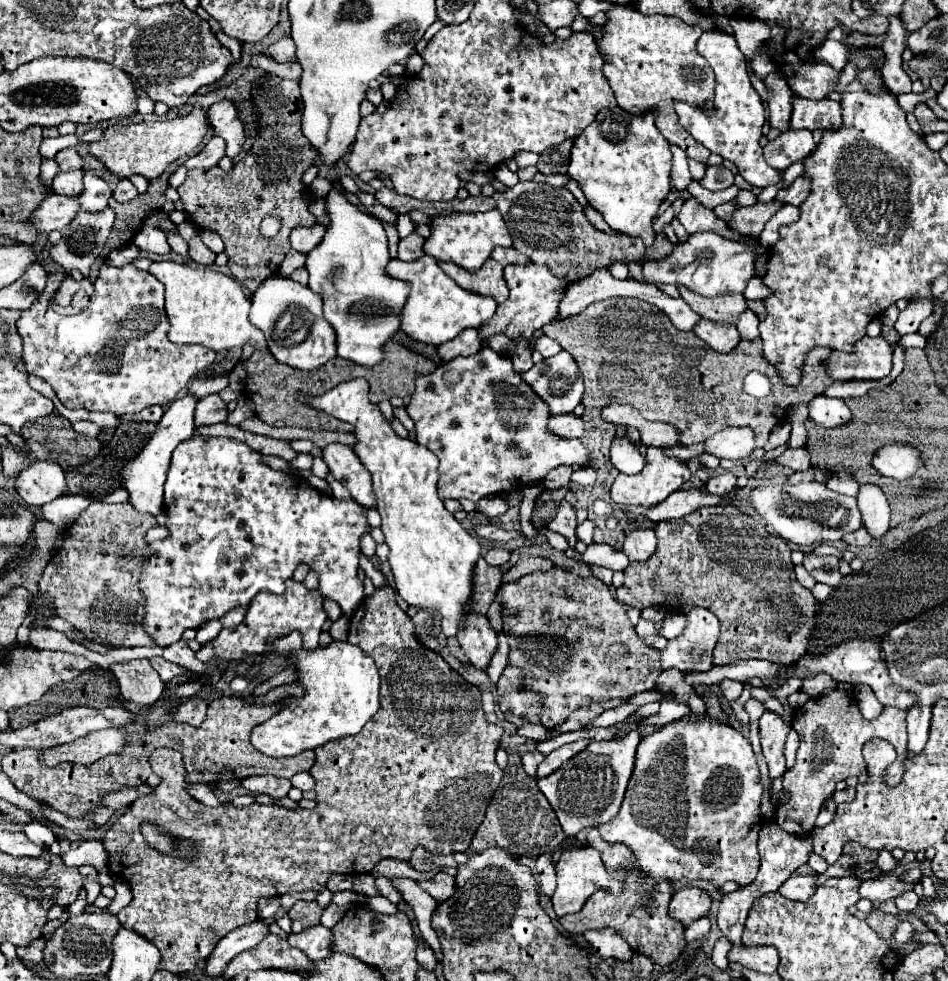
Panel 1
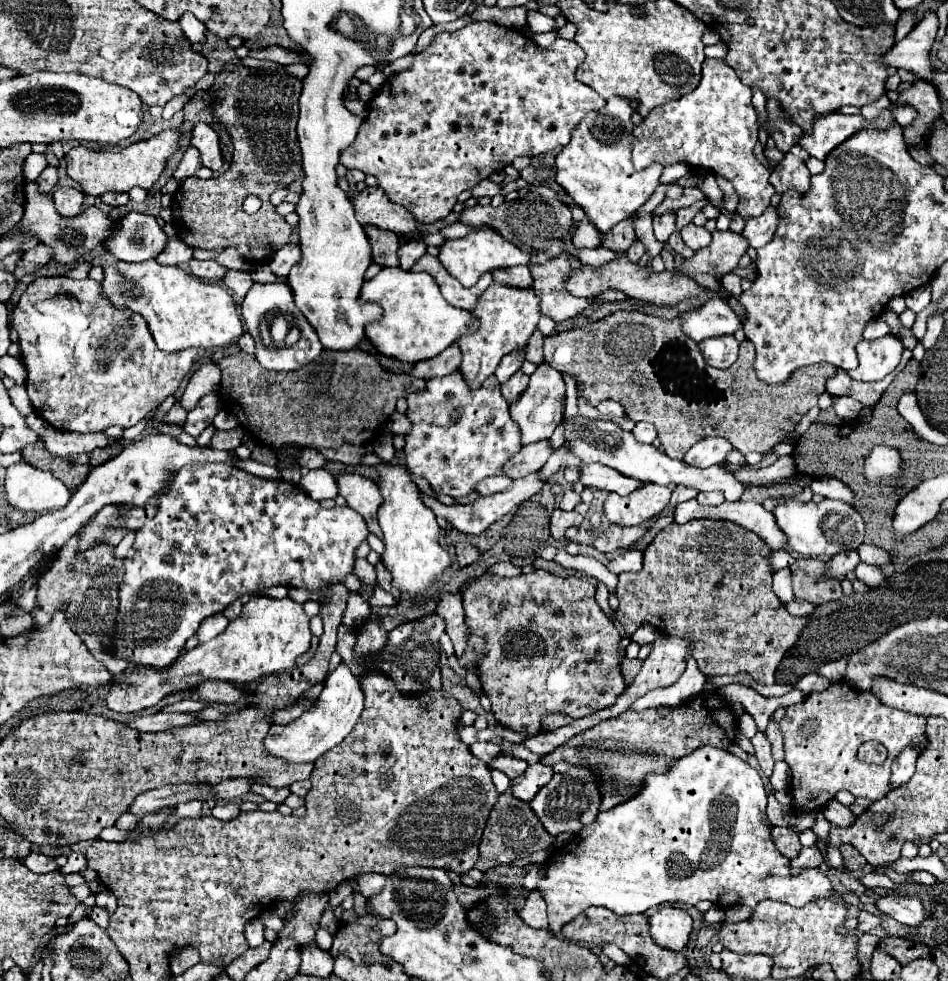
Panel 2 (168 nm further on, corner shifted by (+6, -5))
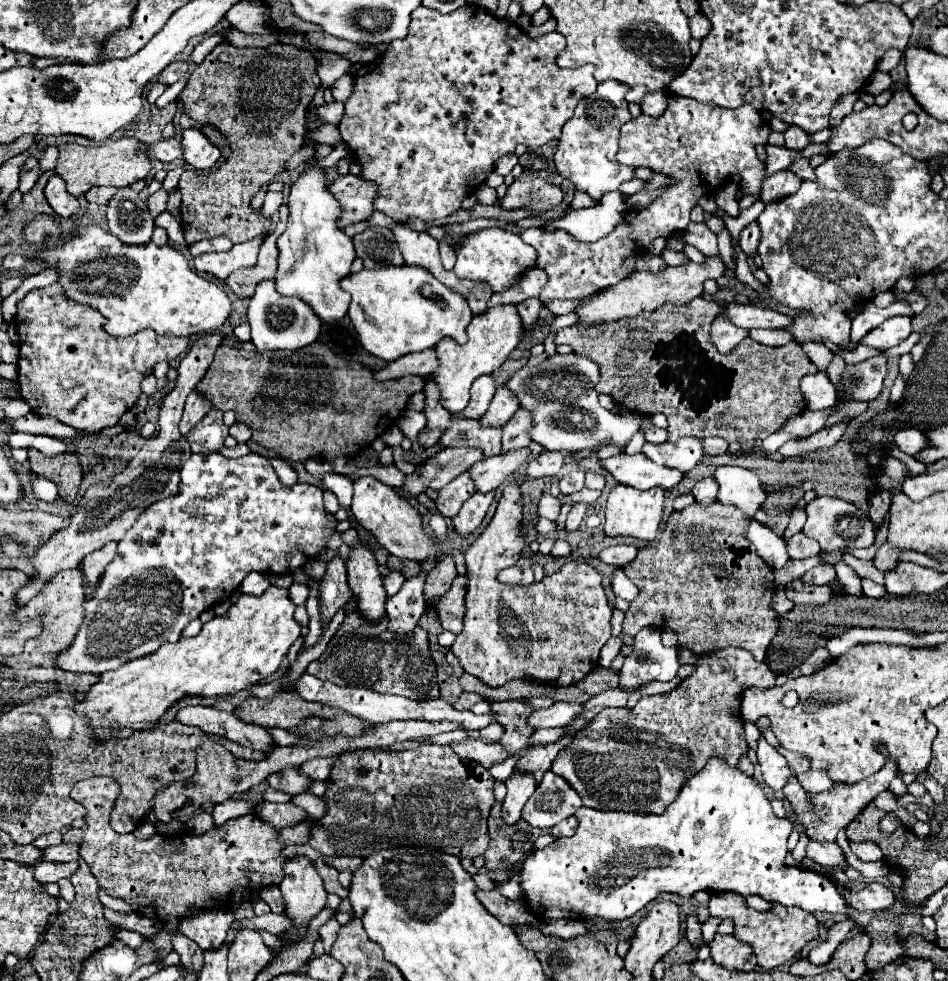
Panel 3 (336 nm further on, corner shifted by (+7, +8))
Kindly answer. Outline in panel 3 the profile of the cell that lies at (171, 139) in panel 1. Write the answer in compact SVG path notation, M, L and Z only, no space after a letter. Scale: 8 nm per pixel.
M119 138L119 140L107 142L103 146L61 144L55 174L65 180L65 184L67 184L65 190L75 198L95 186L115 186L115 188L129 186L135 180L145 178L151 170L151 160L147 160L147 156L143 156L143 152L139 152L139 144L141 142L135 138Z

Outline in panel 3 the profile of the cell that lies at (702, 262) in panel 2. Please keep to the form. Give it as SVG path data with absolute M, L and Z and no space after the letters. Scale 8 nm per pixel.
M707 258L705 264L695 264L689 262L687 266L667 266L659 276L651 274L651 272L633 272L629 278L621 280L615 286L605 288L603 292L583 300L577 308L577 324L607 324L607 322L615 322L621 318L633 318L637 314L641 314L643 310L655 310L663 304L689 304L693 298L703 294L703 282L707 278L721 278L725 272L725 264L721 258Z

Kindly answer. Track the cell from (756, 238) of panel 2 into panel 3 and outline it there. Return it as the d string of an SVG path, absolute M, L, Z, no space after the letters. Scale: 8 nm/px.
M751 222L747 228L743 228L739 246L741 246L741 250L743 250L743 254L747 258L753 258L757 254L759 240L761 240L761 230L759 230L759 224L757 222Z

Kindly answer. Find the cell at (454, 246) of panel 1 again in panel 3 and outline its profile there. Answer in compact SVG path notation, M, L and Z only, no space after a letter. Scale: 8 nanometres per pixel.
M489 228L489 230L479 230L473 232L461 248L457 248L457 264L455 264L455 274L459 278L467 278L473 282L485 282L491 286L493 292L503 292L519 282L519 278L535 266L537 254L535 248L525 244L517 234L505 232L499 228Z

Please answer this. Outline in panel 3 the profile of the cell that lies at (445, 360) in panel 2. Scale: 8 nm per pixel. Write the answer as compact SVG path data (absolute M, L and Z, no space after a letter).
M421 350L421 352L413 352L407 354L391 364L387 364L383 370L375 372L375 380L379 382L387 382L387 380L399 380L405 376L421 376L427 378L435 368L439 366L435 350Z

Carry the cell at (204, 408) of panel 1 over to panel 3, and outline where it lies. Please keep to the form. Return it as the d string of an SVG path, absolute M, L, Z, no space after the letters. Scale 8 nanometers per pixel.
M191 392L185 402L185 410L179 422L179 432L185 436L197 424L197 420L201 420L209 410L211 404L207 404L207 400L203 400L203 396L199 396L197 392Z

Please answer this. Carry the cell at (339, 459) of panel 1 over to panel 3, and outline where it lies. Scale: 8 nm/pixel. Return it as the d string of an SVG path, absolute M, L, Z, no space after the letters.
M361 476L355 482L353 488L353 502L351 502L351 514L353 518L369 530L377 542L389 550L389 554L403 558L403 560L413 560L413 562L425 562L429 558L441 558L441 546L439 542L425 532L421 514L405 500L401 498L393 488L381 484L373 476Z

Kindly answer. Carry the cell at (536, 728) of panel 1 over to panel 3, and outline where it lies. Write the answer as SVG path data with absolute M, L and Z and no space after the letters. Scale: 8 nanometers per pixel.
M739 648L713 650L697 660L697 670L675 690L659 696L643 696L633 712L627 712L625 708L607 708L607 712L601 712L593 718L587 730L575 734L575 740L557 754L551 770L569 782L587 808L661 814L679 796L687 780L705 768L707 760L721 758L735 768L739 758L747 754L739 702L741 692L751 686L775 686L775 674L767 668L767 664L757 662L749 652Z

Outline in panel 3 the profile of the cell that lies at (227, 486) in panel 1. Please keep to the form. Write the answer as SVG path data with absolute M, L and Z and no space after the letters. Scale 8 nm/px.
M219 452L215 454L191 454L191 458L187 460L187 464L181 468L181 484L179 484L179 494L171 496L167 500L159 500L155 504L151 504L149 508L145 508L143 514L139 514L137 522L131 526L131 530L125 534L125 538L119 542L117 546L117 556L115 560L105 568L105 574L101 578L101 584L97 588L97 592L93 594L93 598L89 602L85 602L85 614L83 614L83 622L79 626L79 632L75 634L75 640L71 642L69 648L61 650L59 654L53 656L53 664L65 672L75 672L75 674L103 674L107 670L115 670L121 664L147 656L151 652L155 652L161 644L165 642L177 642L181 638L183 628L199 618L199 614L203 610L209 610L211 606L225 602L231 598L231 594L239 588L239 584L243 582L243 578L251 572L261 572L261 574L293 574L295 570L299 570L301 566L305 566L309 560L313 560L321 550L327 548L327 540L331 538L331 534L335 532L337 520L329 514L325 514L323 510L323 492L317 486L309 486L309 484L295 484L293 488L285 488L271 462L259 454L249 452L247 456L241 458L225 458Z

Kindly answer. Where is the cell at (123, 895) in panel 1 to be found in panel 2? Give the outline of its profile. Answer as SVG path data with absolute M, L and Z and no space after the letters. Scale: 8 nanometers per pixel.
M96 905L96 907L92 907L92 911L90 911L90 919L96 921L102 929L106 929L110 915L108 915L108 911L106 911L104 907L98 907L98 905Z

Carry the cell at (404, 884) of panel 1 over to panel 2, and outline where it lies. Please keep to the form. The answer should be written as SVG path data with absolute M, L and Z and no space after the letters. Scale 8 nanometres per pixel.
M364 875L364 877L356 877L352 879L352 887L354 893L362 893L364 897L374 897L382 891L382 887L386 885L386 881L390 879L390 875Z

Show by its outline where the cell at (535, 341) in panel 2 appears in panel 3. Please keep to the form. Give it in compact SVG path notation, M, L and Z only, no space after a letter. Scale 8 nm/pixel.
M531 298L531 300L525 300L523 304L517 306L517 312L525 324L525 328L531 328L535 322L537 322L537 314L539 314L539 300Z

